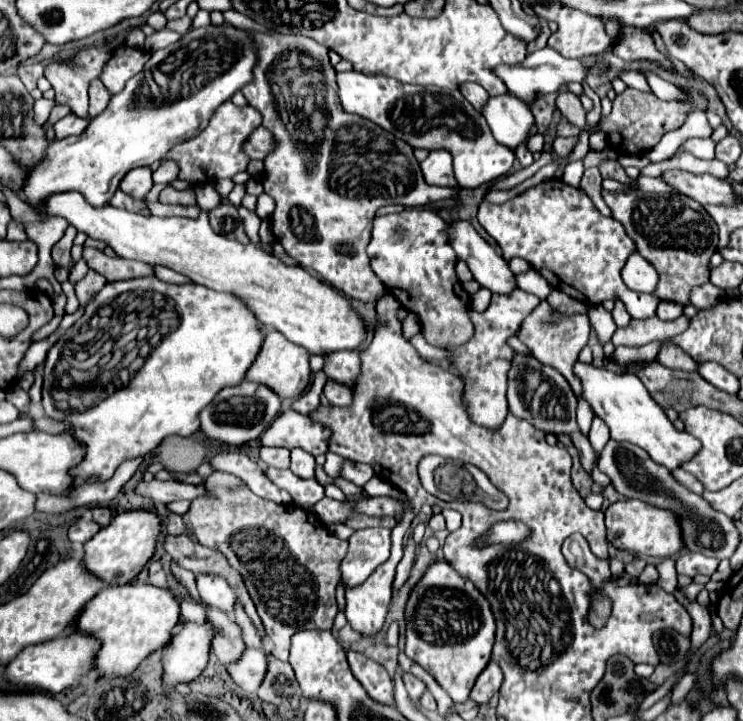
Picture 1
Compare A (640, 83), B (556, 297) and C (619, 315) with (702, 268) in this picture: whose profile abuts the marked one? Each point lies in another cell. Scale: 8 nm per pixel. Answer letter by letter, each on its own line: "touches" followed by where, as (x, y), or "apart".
A: apart
B: apart
C: apart

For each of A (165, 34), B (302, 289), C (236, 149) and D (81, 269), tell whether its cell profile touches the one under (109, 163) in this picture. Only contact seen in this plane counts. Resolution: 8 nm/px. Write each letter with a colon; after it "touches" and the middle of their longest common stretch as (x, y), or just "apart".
A: touches (166, 46)
B: touches (76, 192)
C: touches (200, 131)
D: apart

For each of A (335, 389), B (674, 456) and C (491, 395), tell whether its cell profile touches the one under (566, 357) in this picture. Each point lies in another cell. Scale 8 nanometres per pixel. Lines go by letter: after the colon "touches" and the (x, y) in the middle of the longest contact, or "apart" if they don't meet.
A: apart
B: touches (576, 378)
C: touches (527, 316)

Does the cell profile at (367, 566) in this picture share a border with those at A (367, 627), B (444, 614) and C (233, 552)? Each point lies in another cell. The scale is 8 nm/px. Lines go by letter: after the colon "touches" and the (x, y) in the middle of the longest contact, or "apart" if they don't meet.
A: touches (377, 566)
B: apart
C: touches (342, 559)

